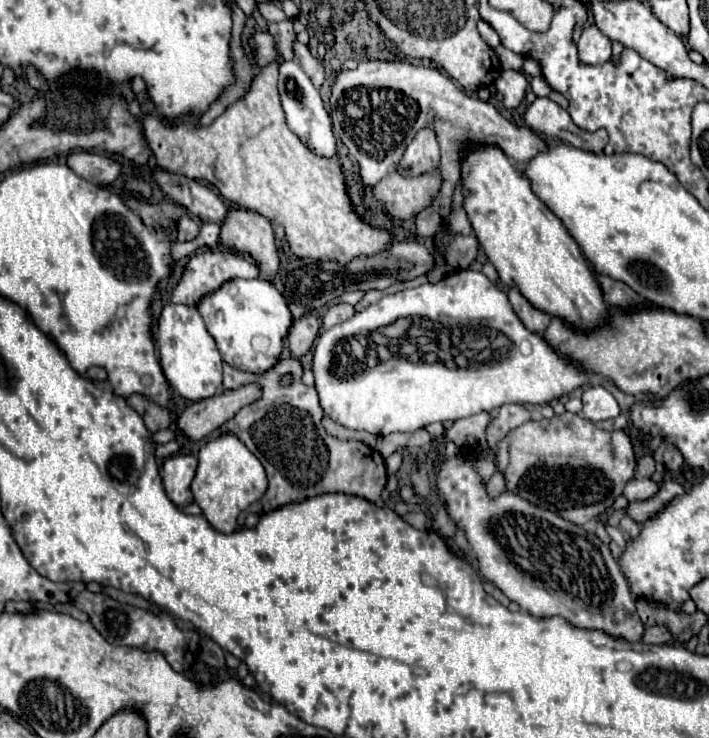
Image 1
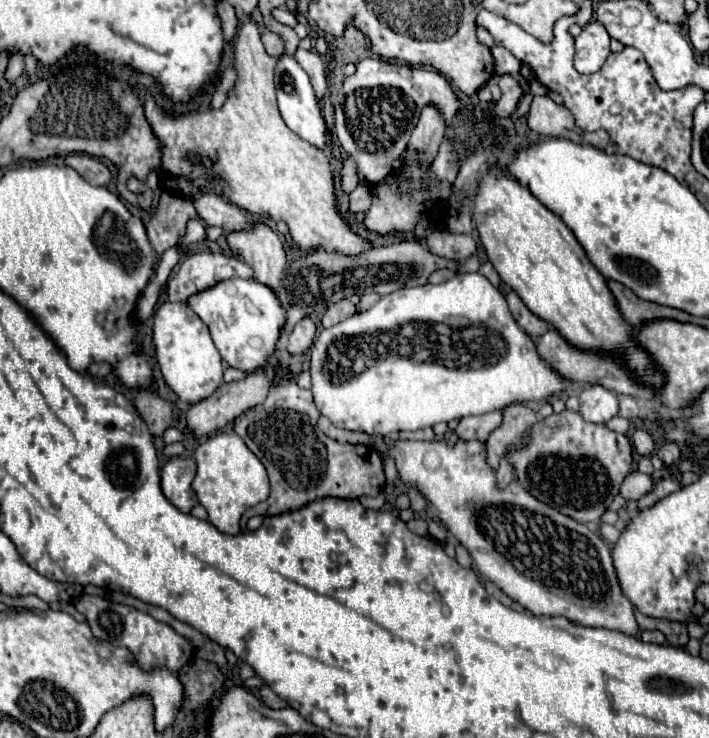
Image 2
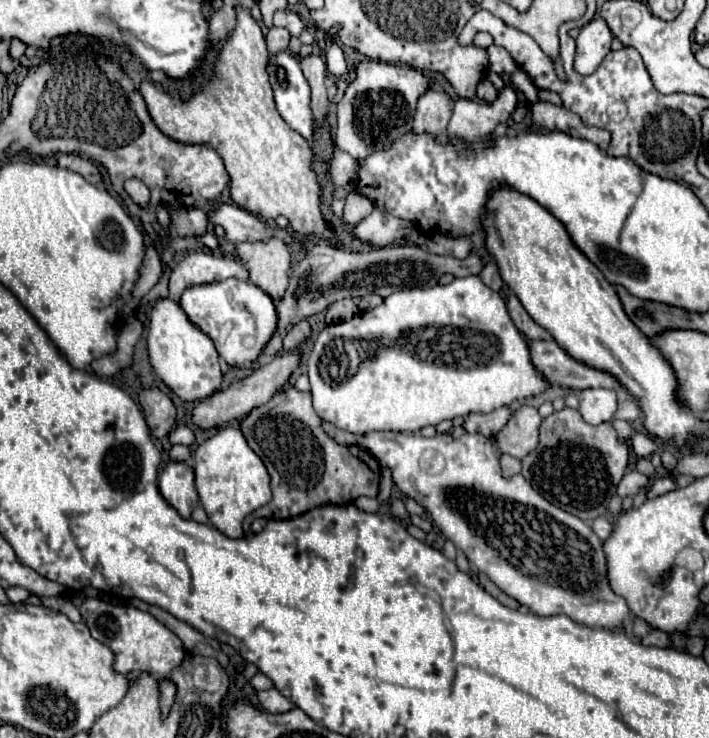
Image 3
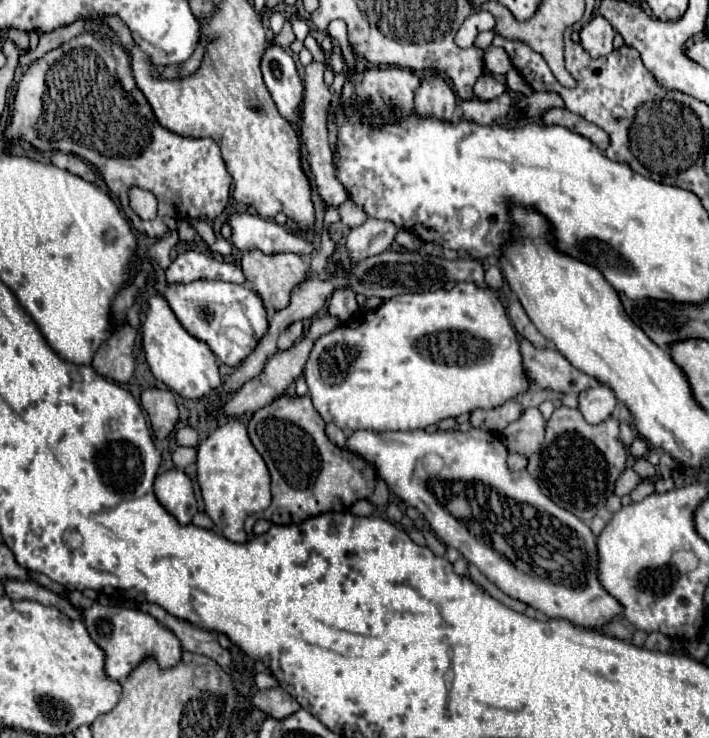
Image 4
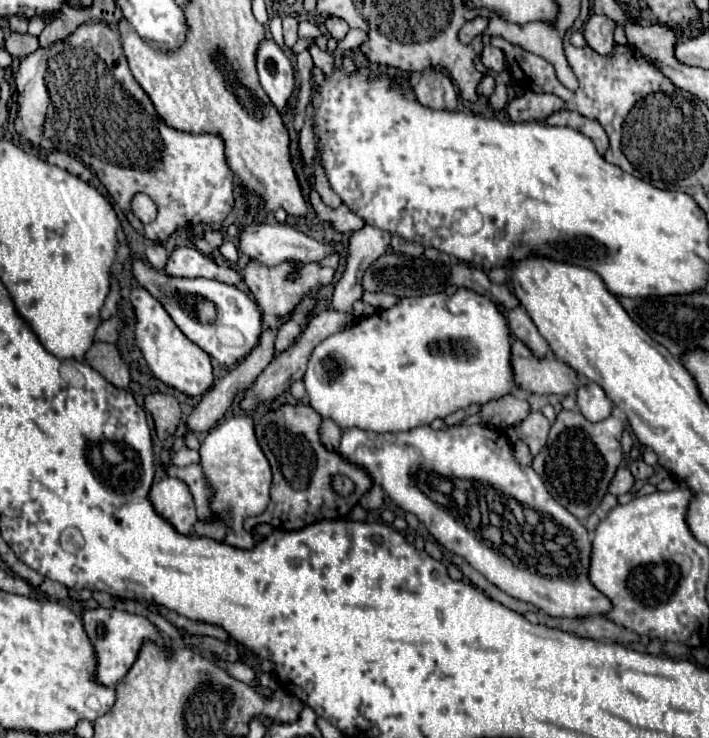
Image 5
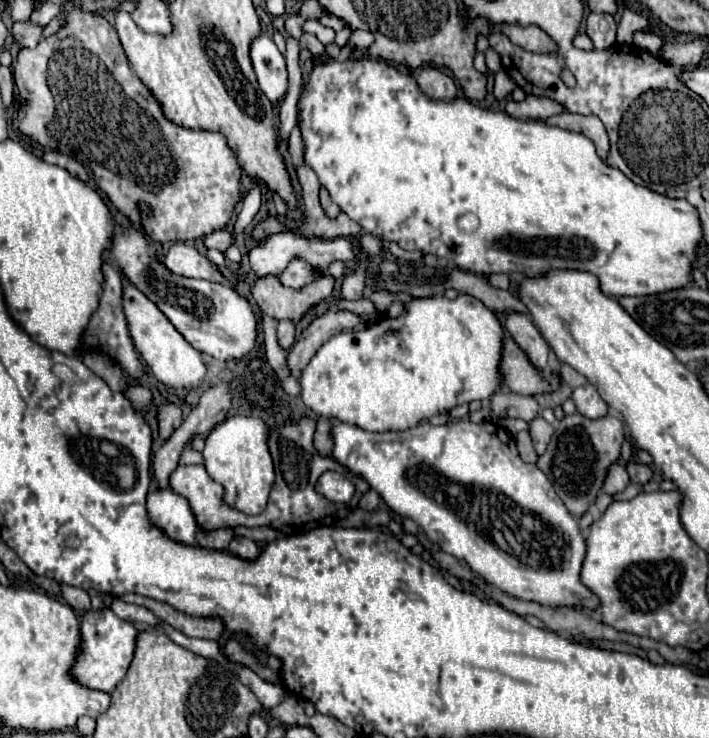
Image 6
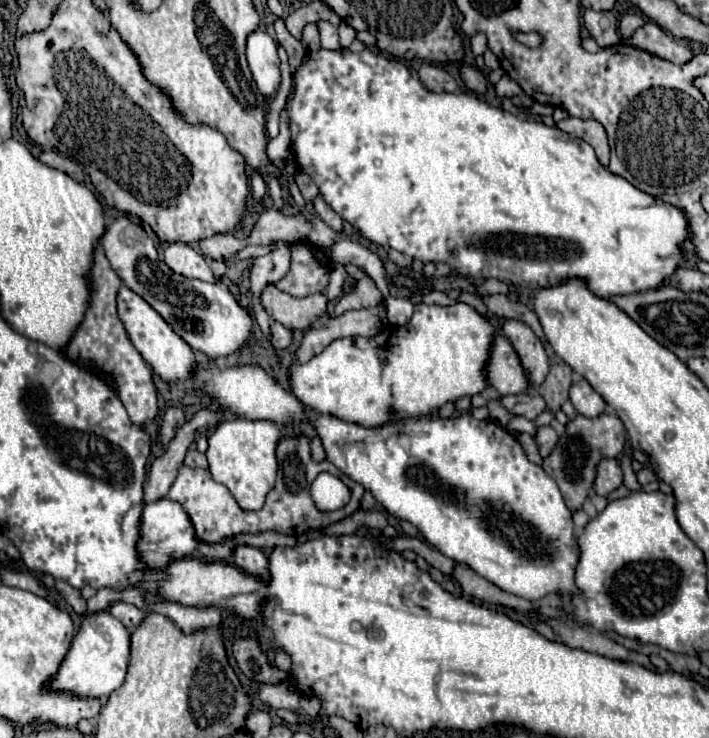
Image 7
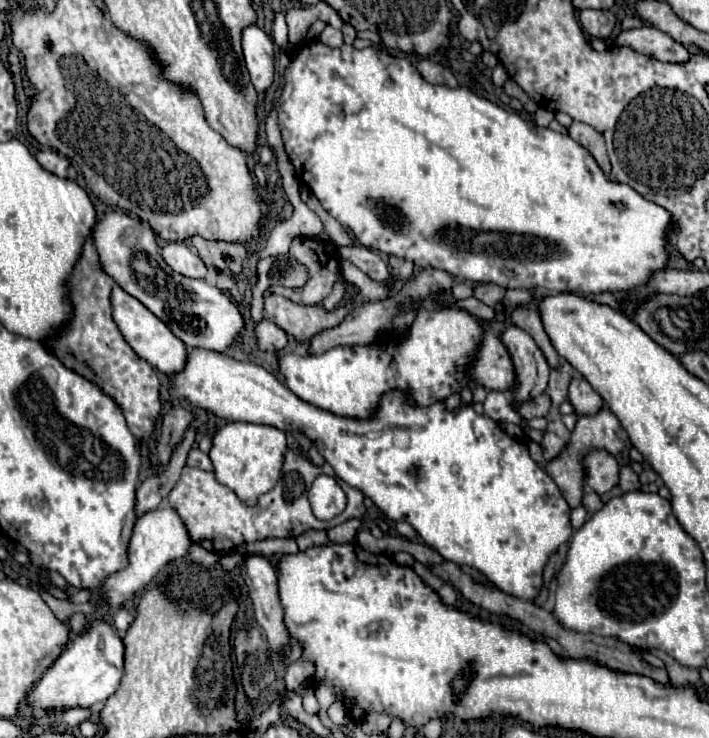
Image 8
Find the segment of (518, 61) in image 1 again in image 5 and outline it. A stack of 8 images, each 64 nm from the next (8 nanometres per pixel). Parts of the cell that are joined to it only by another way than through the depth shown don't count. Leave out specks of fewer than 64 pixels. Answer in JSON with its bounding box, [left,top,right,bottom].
[482,46,508,72]

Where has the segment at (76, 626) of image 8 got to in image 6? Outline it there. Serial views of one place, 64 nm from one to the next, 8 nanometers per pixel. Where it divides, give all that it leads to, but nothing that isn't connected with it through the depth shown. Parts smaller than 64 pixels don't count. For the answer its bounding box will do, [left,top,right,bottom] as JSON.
[62,584,90,612]

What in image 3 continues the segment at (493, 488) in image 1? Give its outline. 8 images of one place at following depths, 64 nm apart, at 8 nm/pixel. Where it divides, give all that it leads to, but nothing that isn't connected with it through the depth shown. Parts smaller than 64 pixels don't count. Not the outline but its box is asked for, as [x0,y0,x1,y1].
[500,454,520,478]

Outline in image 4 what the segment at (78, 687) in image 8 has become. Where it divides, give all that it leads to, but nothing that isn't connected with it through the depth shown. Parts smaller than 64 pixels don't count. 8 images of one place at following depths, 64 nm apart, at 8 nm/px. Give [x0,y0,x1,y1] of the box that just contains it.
[82,602,182,680]

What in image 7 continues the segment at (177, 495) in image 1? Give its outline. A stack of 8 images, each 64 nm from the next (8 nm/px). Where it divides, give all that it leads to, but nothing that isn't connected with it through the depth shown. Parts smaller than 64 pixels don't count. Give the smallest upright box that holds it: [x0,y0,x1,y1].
[140,498,198,568]

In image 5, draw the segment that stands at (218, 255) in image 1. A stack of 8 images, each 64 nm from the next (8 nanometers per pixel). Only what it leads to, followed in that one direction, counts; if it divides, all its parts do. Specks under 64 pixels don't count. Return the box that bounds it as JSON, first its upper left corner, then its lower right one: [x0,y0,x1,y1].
[164,246,242,284]

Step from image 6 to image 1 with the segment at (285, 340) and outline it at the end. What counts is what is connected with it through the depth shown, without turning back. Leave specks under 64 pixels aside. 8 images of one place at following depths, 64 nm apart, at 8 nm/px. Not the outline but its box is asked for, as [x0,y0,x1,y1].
[288,314,320,358]

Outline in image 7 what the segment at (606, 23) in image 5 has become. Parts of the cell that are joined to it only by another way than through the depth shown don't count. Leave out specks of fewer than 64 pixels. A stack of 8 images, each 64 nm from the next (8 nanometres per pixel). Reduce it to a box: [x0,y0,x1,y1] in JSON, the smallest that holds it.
[584,10,620,48]

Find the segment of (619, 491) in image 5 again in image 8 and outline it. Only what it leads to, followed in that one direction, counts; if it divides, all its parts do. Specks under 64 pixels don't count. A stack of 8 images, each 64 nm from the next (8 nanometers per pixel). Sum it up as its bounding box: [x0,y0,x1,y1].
[584,452,620,494]

